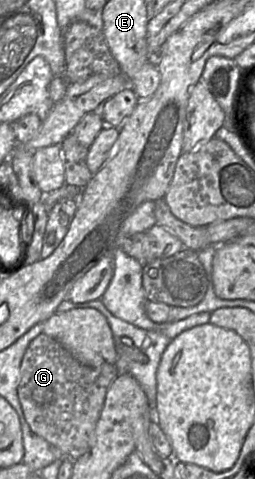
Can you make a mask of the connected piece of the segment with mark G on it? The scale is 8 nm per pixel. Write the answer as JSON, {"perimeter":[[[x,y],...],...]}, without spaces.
{"perimeter":[[[40,333],[30,342],[23,355],[18,384],[18,398],[31,430],[54,446],[64,457],[75,460],[82,456],[94,443],[95,427],[106,393],[118,374],[114,364],[103,363],[96,367],[81,364],[56,339]]]}

